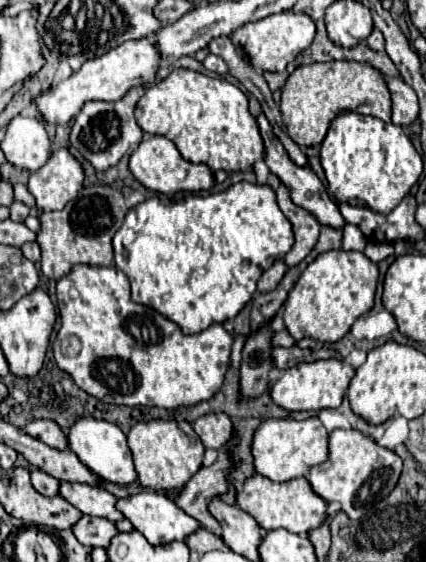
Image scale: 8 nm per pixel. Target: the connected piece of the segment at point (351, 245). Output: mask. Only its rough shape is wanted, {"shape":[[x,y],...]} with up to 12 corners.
{"shape":[[353,224],[343,226],[343,250],[363,250],[367,240]]}

